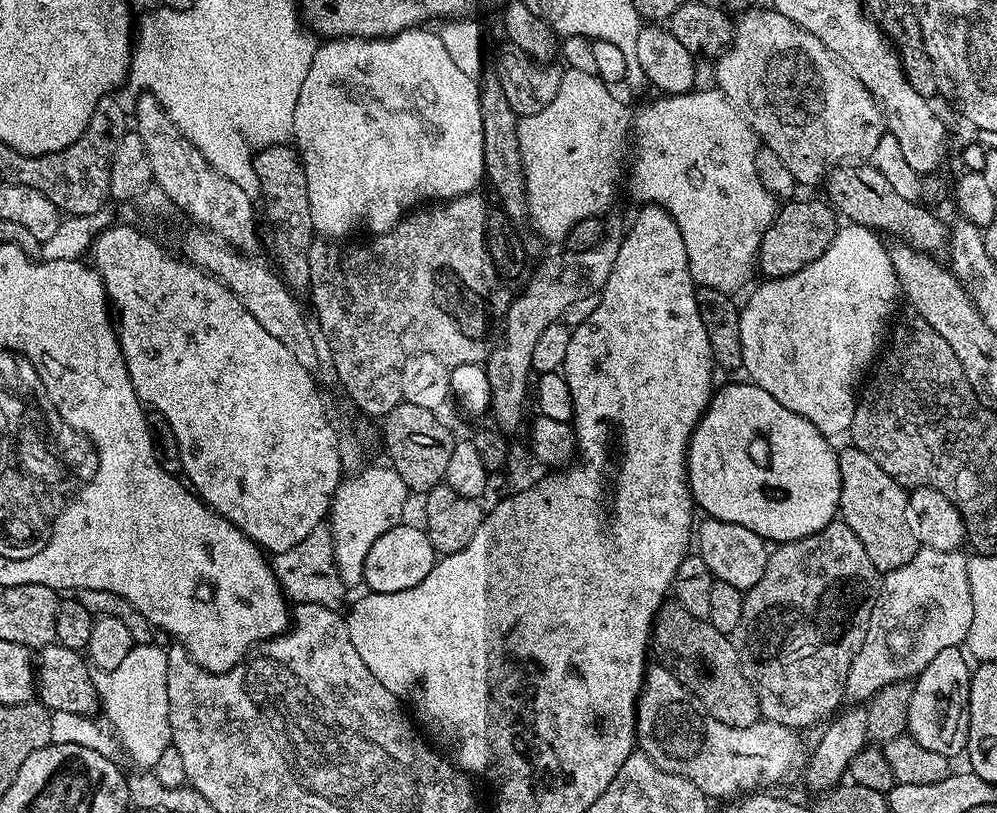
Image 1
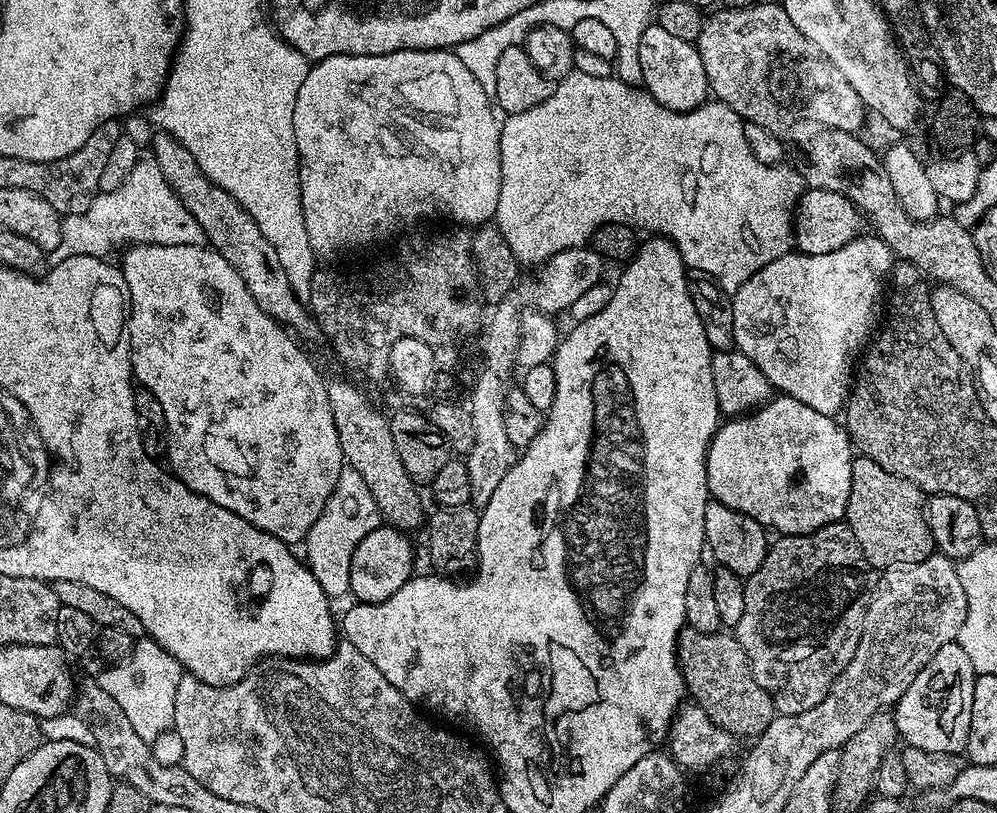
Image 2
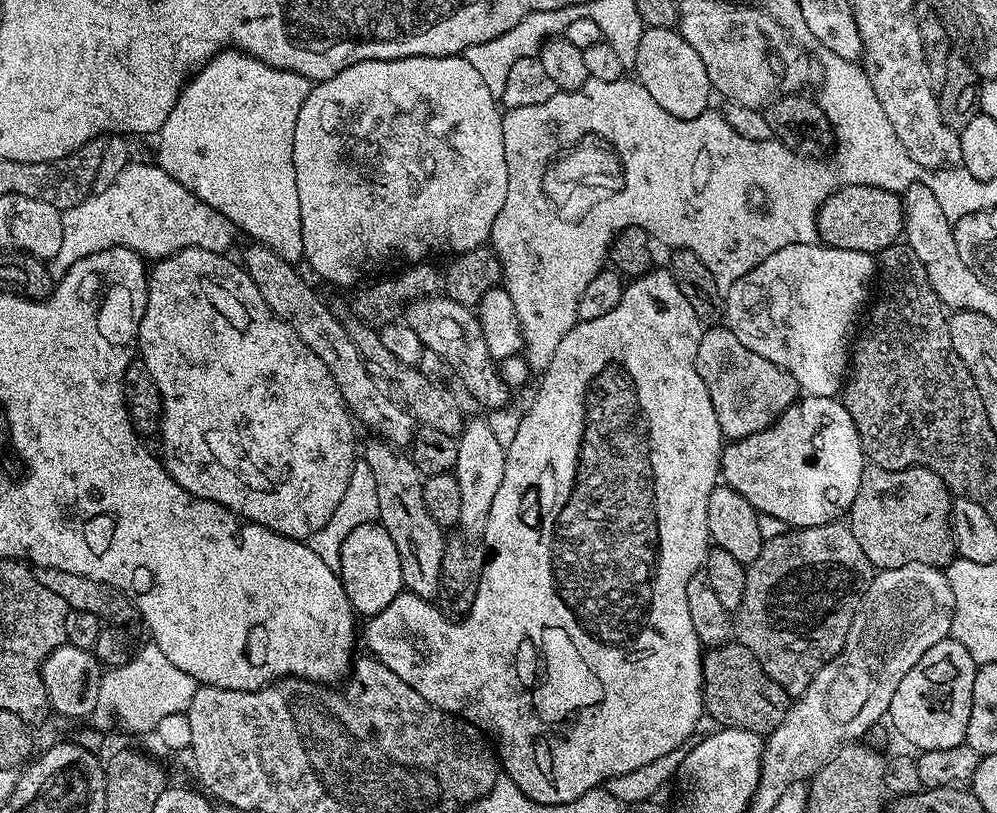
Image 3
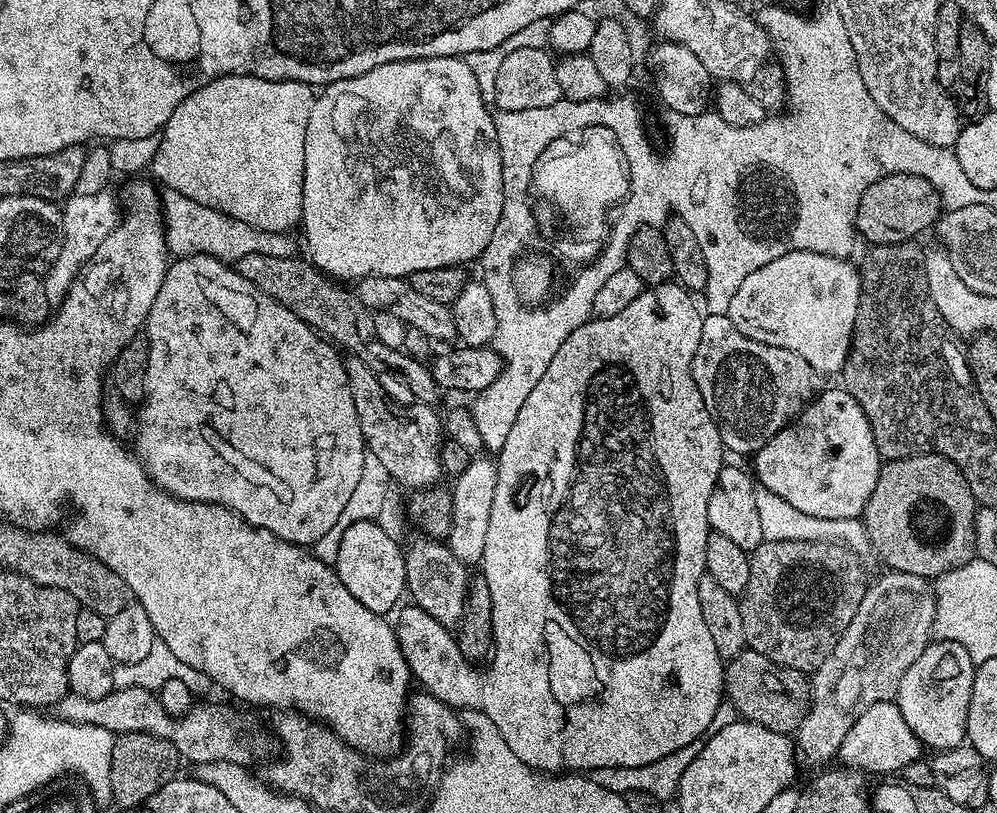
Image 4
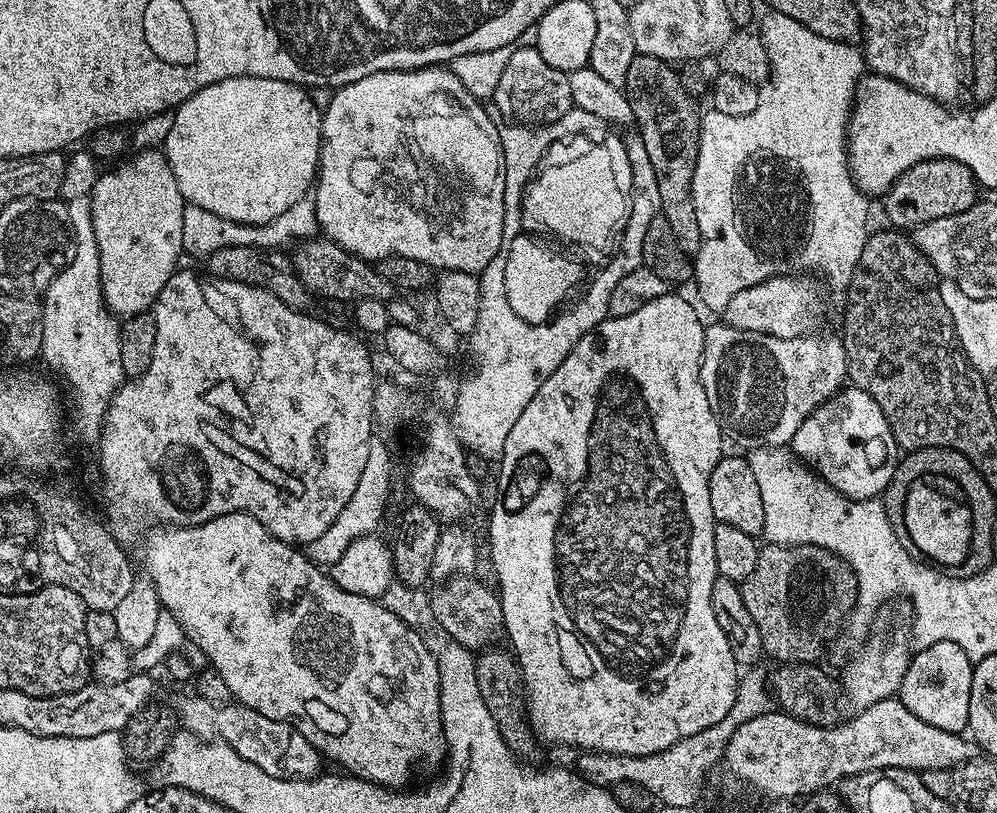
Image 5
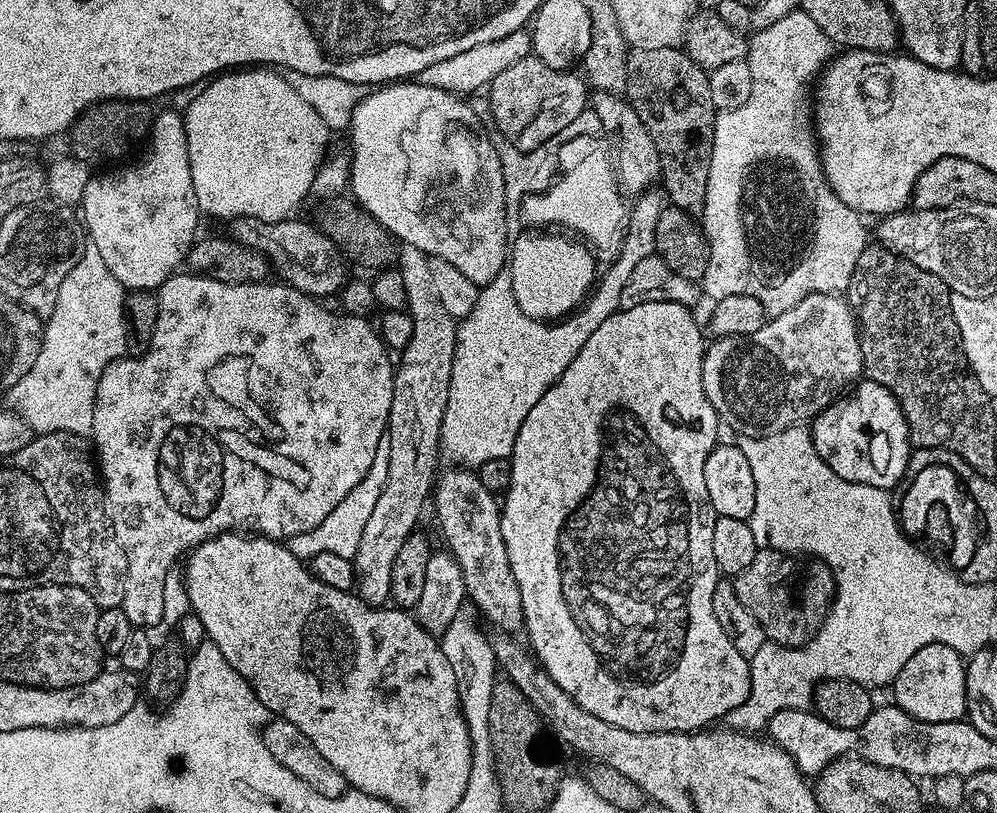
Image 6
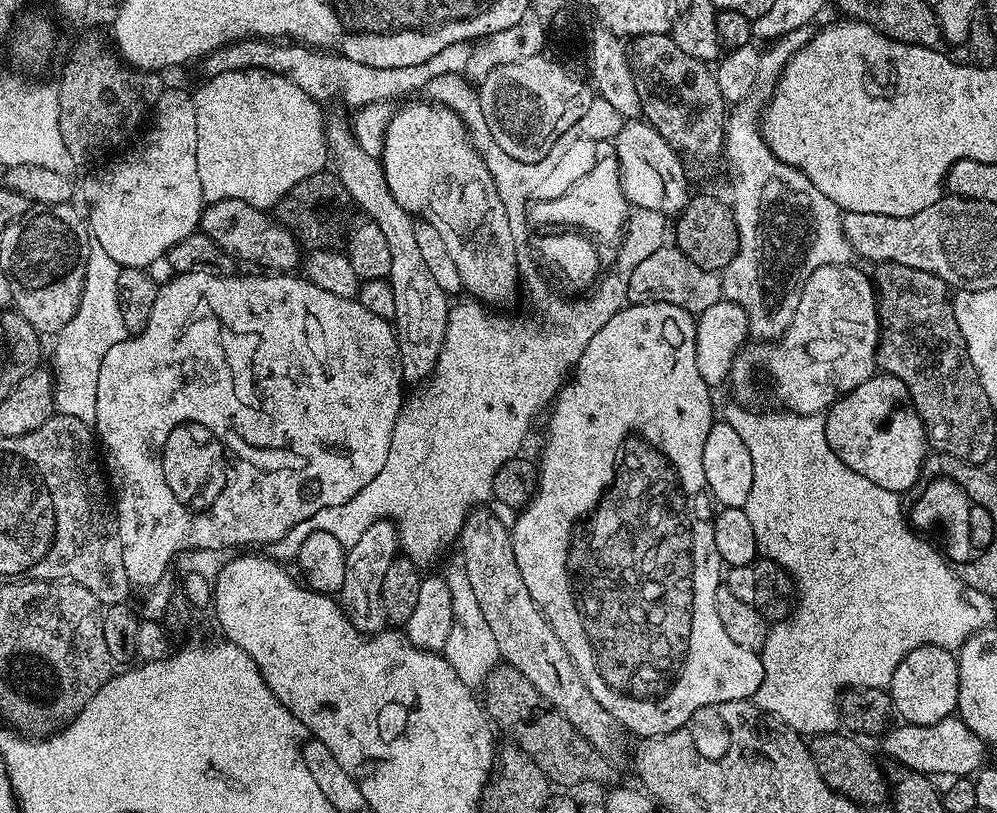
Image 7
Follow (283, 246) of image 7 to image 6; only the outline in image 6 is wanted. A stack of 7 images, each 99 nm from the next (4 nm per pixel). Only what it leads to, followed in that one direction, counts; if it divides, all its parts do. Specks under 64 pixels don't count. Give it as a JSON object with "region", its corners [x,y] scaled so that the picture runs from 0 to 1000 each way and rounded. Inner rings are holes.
{"region":[[[239,266],[232,272],[231,290],[243,303],[262,310],[284,348],[314,367],[336,365],[351,339],[345,331],[346,316],[337,306],[337,299],[322,285],[316,274],[308,276],[305,271],[297,269],[263,273],[259,268]]]}

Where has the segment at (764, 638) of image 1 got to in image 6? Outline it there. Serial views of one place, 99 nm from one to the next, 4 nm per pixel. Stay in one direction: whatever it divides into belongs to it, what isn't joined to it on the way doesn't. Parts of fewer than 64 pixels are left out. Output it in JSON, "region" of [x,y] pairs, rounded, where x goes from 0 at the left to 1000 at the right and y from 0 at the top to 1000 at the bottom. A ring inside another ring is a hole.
{"region":[[[764,674],[759,678],[756,691],[752,691],[748,701],[736,710],[734,720],[740,731],[740,740],[744,740],[744,745],[748,745],[748,750],[756,755],[756,760],[760,760],[760,770],[764,770],[767,784],[773,791],[800,797],[818,781],[818,774],[828,760],[835,738],[839,734],[840,717],[838,707],[822,689],[801,681],[777,679],[775,674]]]}

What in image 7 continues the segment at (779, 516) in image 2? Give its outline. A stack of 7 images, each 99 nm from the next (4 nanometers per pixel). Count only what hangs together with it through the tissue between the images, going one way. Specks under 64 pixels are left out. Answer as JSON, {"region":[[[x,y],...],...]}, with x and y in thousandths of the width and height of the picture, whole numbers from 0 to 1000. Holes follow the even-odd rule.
{"region":[[[890,460],[875,462],[829,503],[826,523],[837,558],[853,578],[900,608],[920,599],[929,565],[929,528],[904,467]]]}

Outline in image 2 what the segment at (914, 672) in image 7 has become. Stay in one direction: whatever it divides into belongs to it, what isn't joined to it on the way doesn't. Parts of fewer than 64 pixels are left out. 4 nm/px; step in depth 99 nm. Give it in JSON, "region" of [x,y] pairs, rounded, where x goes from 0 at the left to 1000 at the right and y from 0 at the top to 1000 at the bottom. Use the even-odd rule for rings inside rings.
{"region":[[[962,790],[945,795],[945,800],[941,800],[941,804],[937,804],[937,809],[933,809],[933,814],[929,814],[929,819],[925,819],[925,824],[921,824],[921,834],[917,834],[917,839],[913,839],[909,854],[905,854],[903,862],[897,867],[902,909],[910,919],[921,923],[966,926],[971,918],[973,868],[977,863],[979,833],[977,819],[973,819],[973,809],[969,809],[969,800],[965,800]]]}

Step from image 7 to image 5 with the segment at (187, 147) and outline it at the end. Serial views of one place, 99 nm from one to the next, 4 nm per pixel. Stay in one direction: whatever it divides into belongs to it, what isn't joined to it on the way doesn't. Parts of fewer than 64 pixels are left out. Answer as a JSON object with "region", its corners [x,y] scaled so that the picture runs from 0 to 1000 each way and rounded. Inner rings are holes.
{"region":[[[149,185],[139,186],[133,191],[133,197],[125,196],[117,212],[101,210],[96,218],[96,228],[90,242],[92,247],[92,277],[94,278],[94,293],[98,298],[98,312],[100,314],[100,355],[104,359],[104,378],[117,391],[131,391],[139,384],[149,383],[156,373],[156,364],[166,352],[169,343],[179,333],[177,325],[183,316],[185,304],[183,303],[183,263],[187,255],[187,247],[183,234],[179,234],[179,224],[175,221],[175,209],[171,209],[171,199],[164,193],[163,186]]]}

